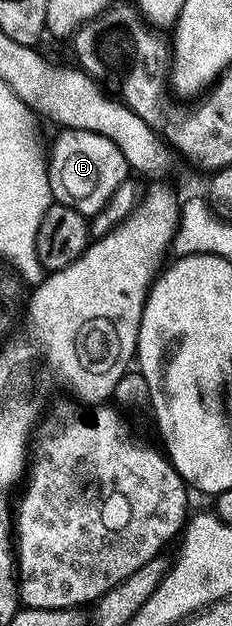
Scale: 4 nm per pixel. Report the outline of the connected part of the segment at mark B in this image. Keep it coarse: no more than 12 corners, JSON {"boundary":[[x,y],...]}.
{"boundary":[[63,128],[46,161],[59,192],[110,196],[129,169],[93,130]]}

